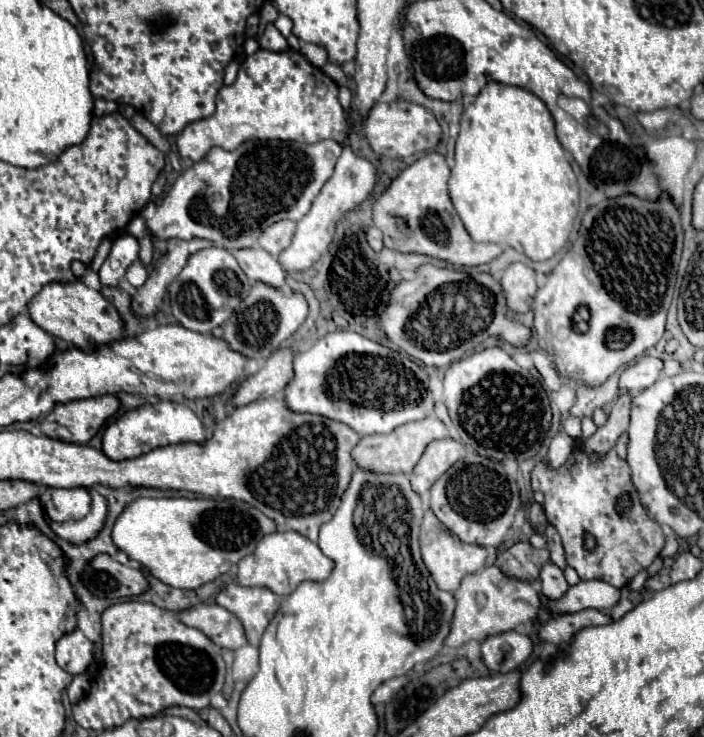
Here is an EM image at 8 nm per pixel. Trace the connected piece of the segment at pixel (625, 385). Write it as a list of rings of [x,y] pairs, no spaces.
[[[652,356],[638,358],[632,366],[628,366],[622,372],[620,390],[628,390],[628,392],[644,390],[662,376],[662,370],[664,370],[664,362],[660,358],[652,358]]]

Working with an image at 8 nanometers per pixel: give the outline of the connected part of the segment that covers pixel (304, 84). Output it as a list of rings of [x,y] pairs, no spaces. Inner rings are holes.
[[[260,48],[256,54],[248,56],[238,70],[238,78],[232,86],[222,86],[216,96],[216,112],[210,118],[196,120],[188,124],[176,140],[178,154],[194,162],[202,160],[214,146],[224,150],[236,150],[242,142],[248,140],[294,140],[314,144],[320,140],[338,140],[346,138],[346,116],[338,102],[338,86],[316,66],[312,66],[300,52],[284,50],[272,52]]]

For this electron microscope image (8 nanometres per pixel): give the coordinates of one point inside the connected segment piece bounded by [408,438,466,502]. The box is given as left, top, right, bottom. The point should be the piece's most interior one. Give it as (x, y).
(441, 454)

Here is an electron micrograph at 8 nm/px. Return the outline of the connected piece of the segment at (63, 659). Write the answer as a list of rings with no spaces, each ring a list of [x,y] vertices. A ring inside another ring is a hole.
[[[74,630],[56,642],[56,662],[68,674],[84,674],[94,660],[94,644],[86,640],[82,630]]]

